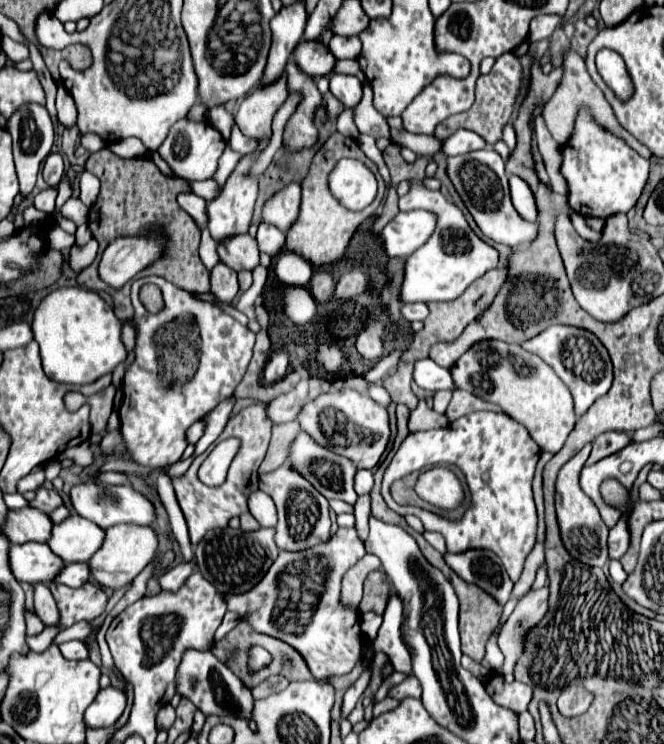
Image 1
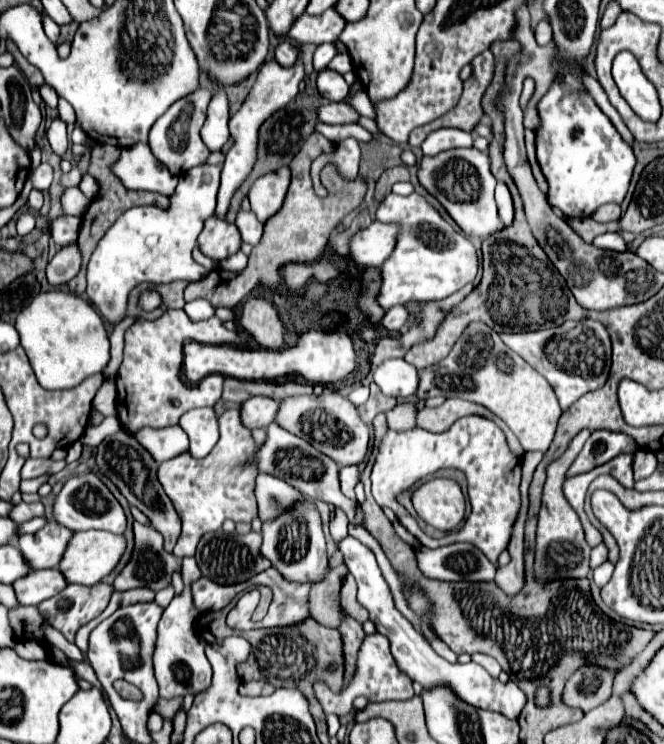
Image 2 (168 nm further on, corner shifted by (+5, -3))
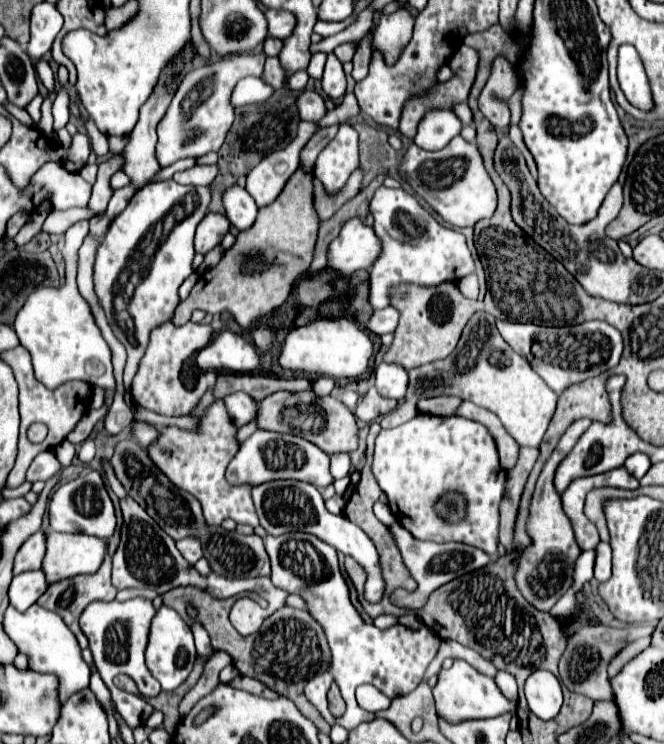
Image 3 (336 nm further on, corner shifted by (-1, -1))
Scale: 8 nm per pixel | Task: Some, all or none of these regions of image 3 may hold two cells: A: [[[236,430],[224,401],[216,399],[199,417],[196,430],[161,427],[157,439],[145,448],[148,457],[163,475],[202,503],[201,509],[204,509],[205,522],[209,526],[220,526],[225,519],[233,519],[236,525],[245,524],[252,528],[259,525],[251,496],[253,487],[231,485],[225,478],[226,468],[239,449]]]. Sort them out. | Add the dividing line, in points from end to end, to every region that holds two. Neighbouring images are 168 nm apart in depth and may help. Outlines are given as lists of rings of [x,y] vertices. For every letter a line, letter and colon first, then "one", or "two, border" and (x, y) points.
A: one

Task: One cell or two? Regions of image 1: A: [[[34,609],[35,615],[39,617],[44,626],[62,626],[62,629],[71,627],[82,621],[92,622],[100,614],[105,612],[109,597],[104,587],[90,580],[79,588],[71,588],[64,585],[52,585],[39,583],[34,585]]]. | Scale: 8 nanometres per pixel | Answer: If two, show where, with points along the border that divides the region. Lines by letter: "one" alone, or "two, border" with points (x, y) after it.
A: two, border (48, 584), (50, 594), (59, 612), (59, 622), (61, 624)

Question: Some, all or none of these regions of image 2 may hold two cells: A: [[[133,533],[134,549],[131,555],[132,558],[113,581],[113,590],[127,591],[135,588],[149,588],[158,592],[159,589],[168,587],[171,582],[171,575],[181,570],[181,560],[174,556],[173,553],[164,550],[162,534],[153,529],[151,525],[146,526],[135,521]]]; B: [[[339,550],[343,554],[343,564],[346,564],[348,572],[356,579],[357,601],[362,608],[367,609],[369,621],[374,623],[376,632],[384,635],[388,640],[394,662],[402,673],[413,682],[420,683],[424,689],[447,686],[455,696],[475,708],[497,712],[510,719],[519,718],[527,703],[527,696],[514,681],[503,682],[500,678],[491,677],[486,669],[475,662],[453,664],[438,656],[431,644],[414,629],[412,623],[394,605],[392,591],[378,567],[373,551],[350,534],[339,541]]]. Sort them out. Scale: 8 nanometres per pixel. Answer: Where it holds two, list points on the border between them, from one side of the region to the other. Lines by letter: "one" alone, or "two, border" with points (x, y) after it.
A: one
B: one

